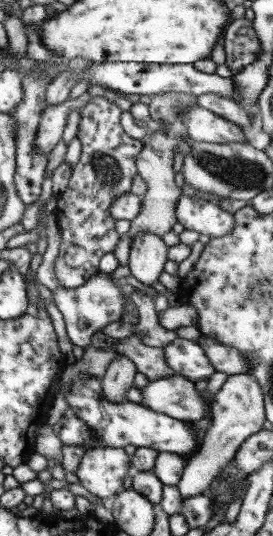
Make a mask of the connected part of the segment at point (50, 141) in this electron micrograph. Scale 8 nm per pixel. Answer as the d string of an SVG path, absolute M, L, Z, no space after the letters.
M84 92L75 100L69 100L59 103L58 105L49 105L42 111L38 125L37 134L34 136L35 149L39 153L47 155L52 151L54 145L60 141L62 128L66 121L66 113L69 109L78 107L79 109L86 105L86 102L91 99L91 96Z

